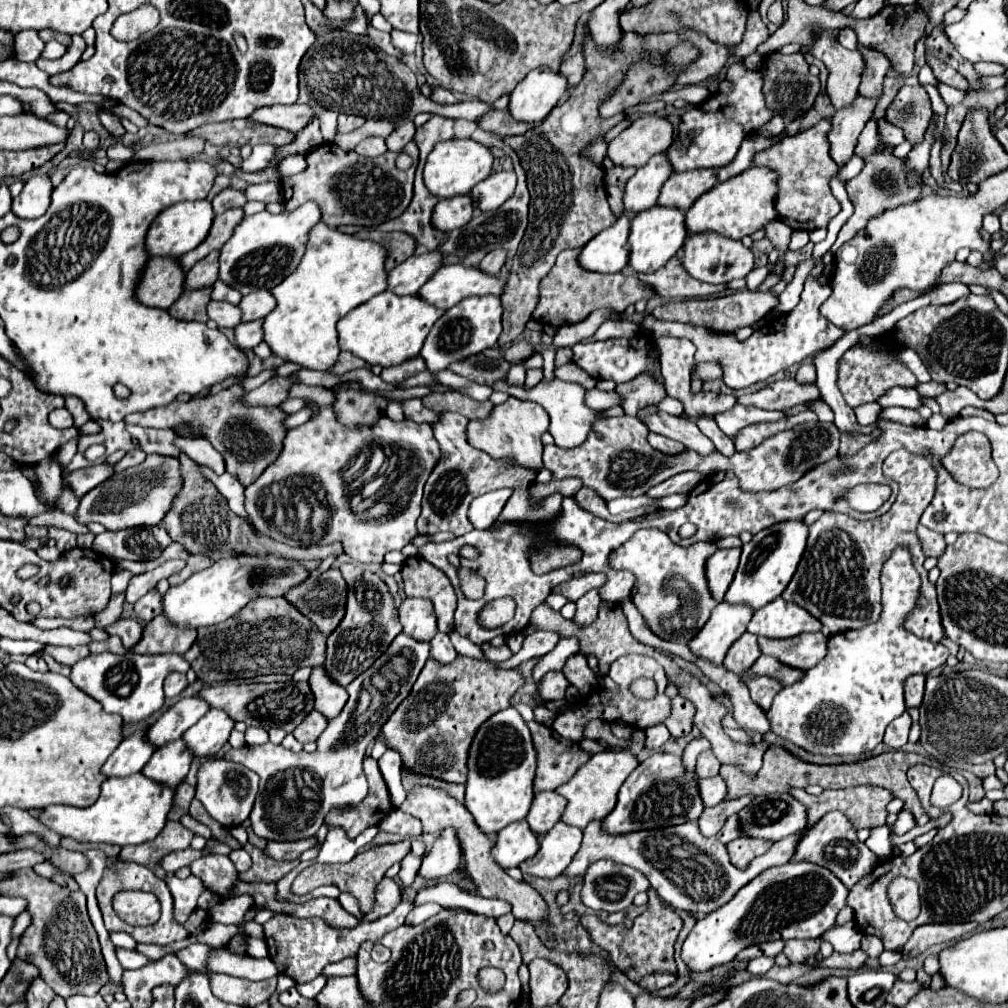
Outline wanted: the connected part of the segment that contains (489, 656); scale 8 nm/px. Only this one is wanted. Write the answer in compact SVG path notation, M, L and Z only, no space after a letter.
M483 643L479 647L481 647L485 659L493 661L493 663L501 663L501 661L507 661L511 657L511 651L509 651L507 645L503 645L503 647L491 647L489 643Z

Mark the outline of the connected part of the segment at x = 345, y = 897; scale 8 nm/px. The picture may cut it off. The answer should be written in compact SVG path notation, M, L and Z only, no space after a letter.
M341 893L341 895L339 895L339 901L341 901L341 905L343 905L348 912L354 915L357 919L363 920L364 914L359 908L357 899L351 897L351 893Z

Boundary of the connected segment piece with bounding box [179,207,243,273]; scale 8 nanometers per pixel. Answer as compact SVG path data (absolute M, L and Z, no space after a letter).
M233 207L233 209L227 209L223 215L217 215L207 239L199 247L195 247L195 251L189 251L187 255L183 255L179 259L183 271L187 273L197 261L207 257L213 249L221 249L223 243L227 243L227 239L231 237L231 231L239 225L239 221L243 221L243 209L241 207Z

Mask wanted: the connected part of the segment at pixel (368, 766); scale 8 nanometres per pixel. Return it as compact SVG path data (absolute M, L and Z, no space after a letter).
M373 757L363 759L363 773L369 783L367 799L363 799L359 807L347 807L347 811L331 811L331 815L327 815L329 827L343 827L351 839L355 839L363 829L379 825L379 821L391 811L389 793Z

